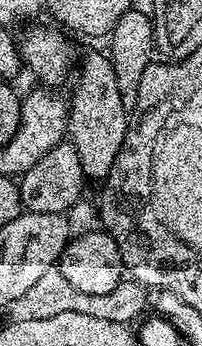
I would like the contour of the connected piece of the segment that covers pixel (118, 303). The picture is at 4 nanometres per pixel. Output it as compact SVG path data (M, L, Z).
M52 267L47 269L47 273L43 273L43 277L39 277L39 281L35 281L35 285L31 285L31 289L27 289L27 293L21 298L20 306L25 307L24 314L30 319L59 317L59 313L83 313L83 317L99 317L99 321L133 325L146 314L147 291L139 283L122 281L115 285L115 289L111 289L111 293L82 293L81 290L72 287L71 281L63 277L61 270Z

